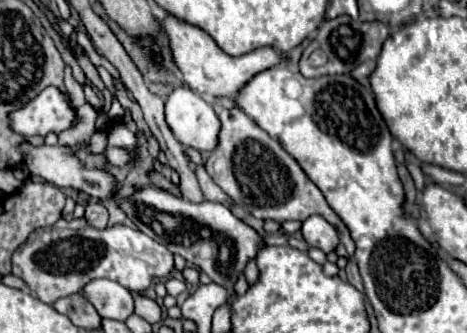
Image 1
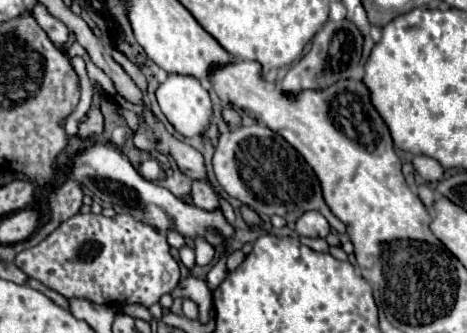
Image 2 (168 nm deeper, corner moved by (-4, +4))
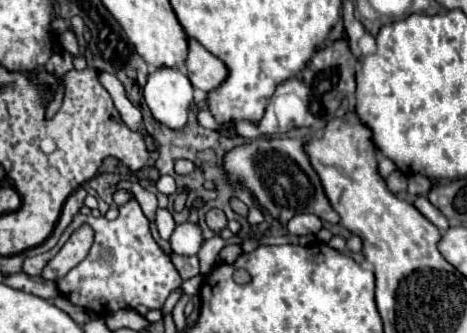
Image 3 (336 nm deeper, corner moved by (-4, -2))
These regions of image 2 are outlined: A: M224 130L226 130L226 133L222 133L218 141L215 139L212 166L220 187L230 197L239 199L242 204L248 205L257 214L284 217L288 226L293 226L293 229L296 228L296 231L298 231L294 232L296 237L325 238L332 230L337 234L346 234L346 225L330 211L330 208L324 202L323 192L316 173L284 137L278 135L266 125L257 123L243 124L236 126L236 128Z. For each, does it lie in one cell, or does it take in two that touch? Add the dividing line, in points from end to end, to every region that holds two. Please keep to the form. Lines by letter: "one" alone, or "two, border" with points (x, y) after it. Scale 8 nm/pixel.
A: two, border (293, 225), (306, 210), (312, 209), (317, 210), (323, 216), (331, 230)

